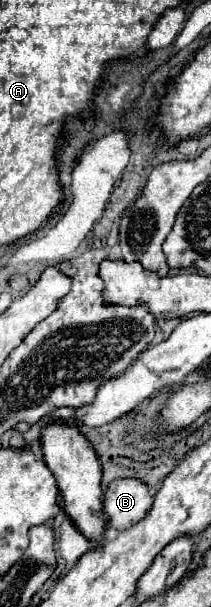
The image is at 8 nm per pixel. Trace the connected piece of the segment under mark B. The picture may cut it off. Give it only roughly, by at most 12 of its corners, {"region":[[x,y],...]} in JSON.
{"region":[[119,478],[105,490],[109,528],[127,530],[151,508],[149,486]]}

